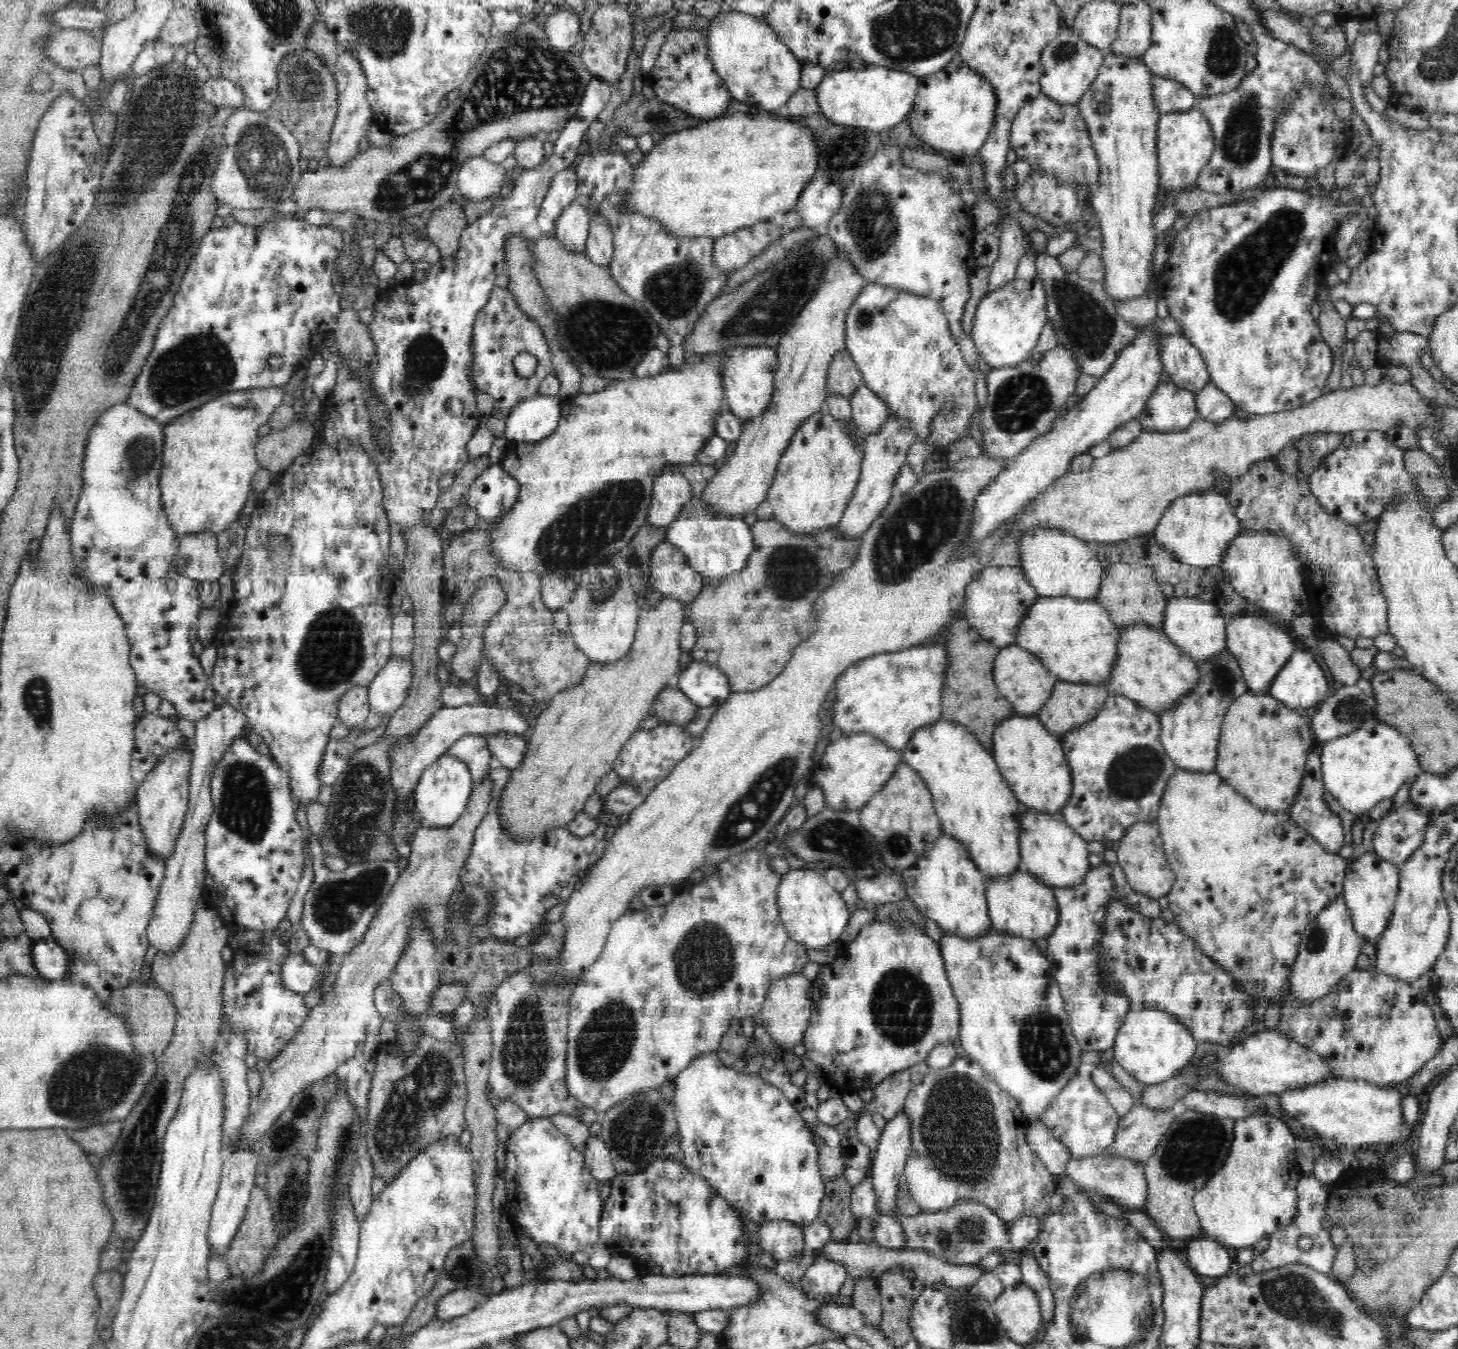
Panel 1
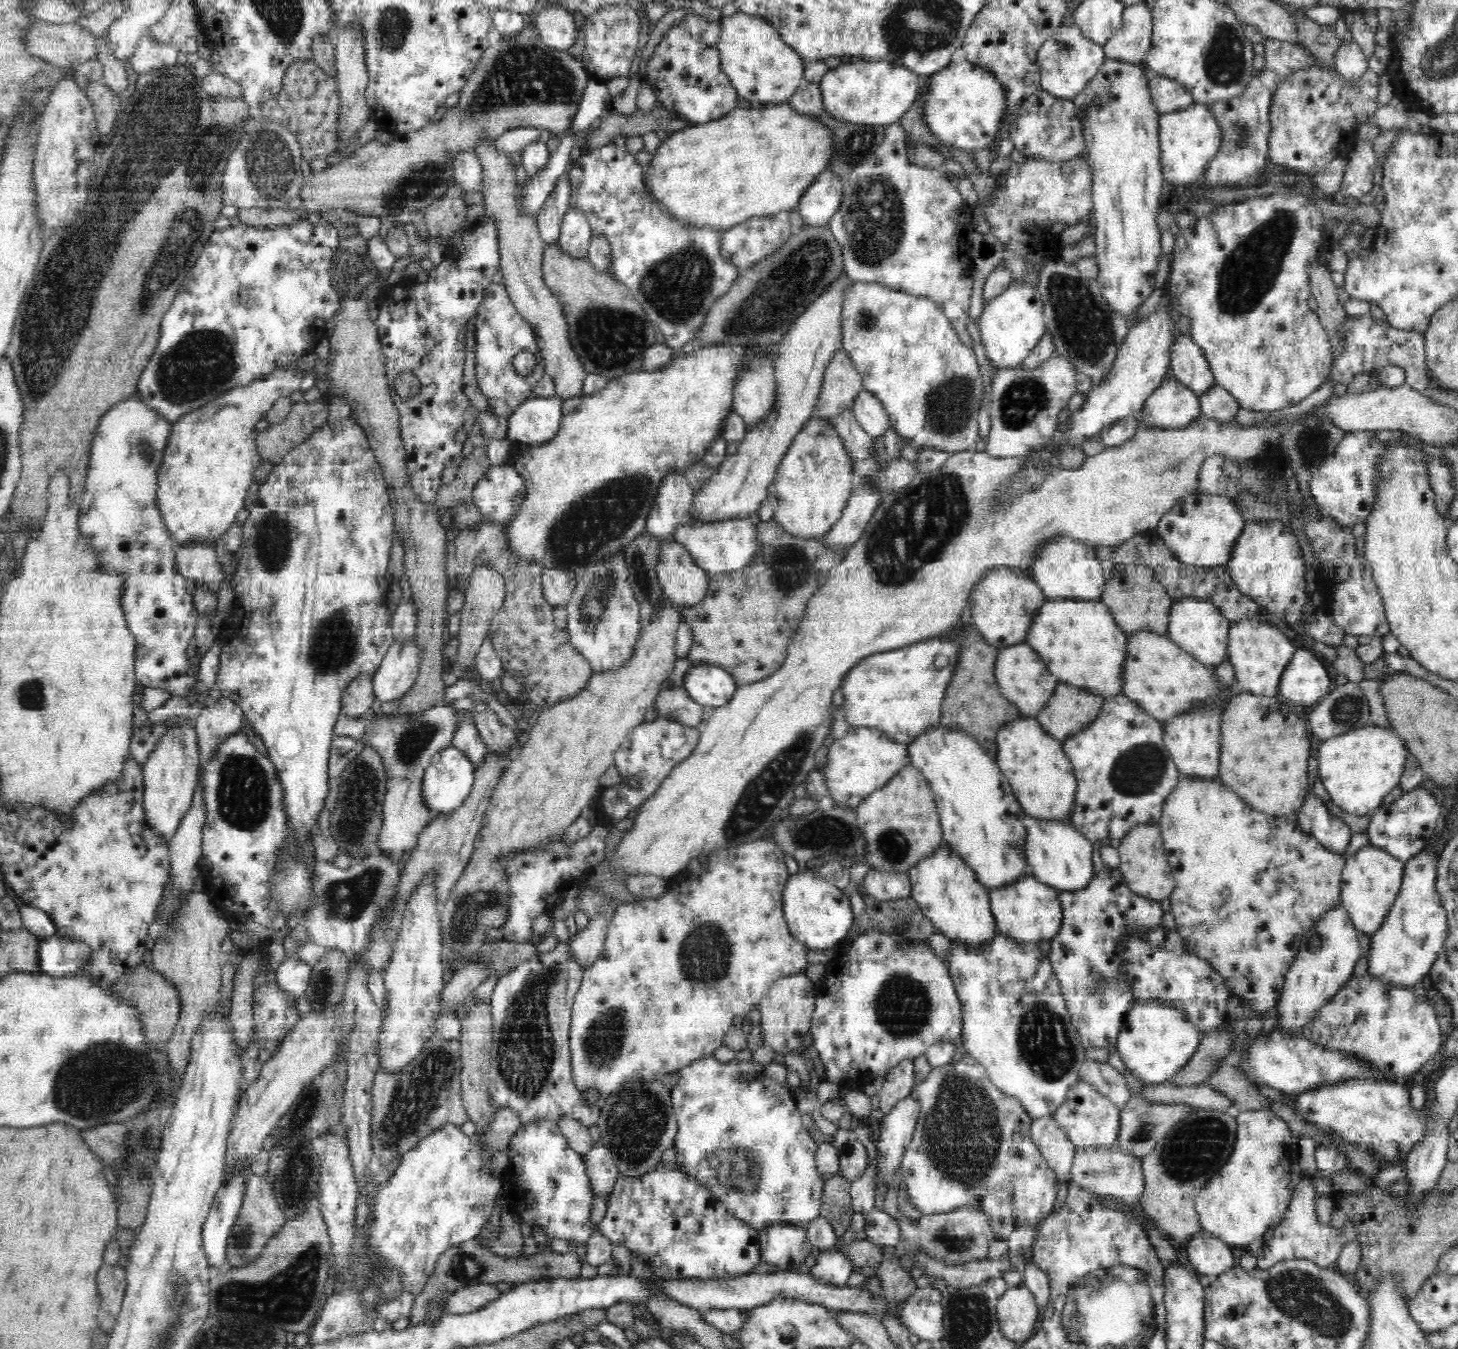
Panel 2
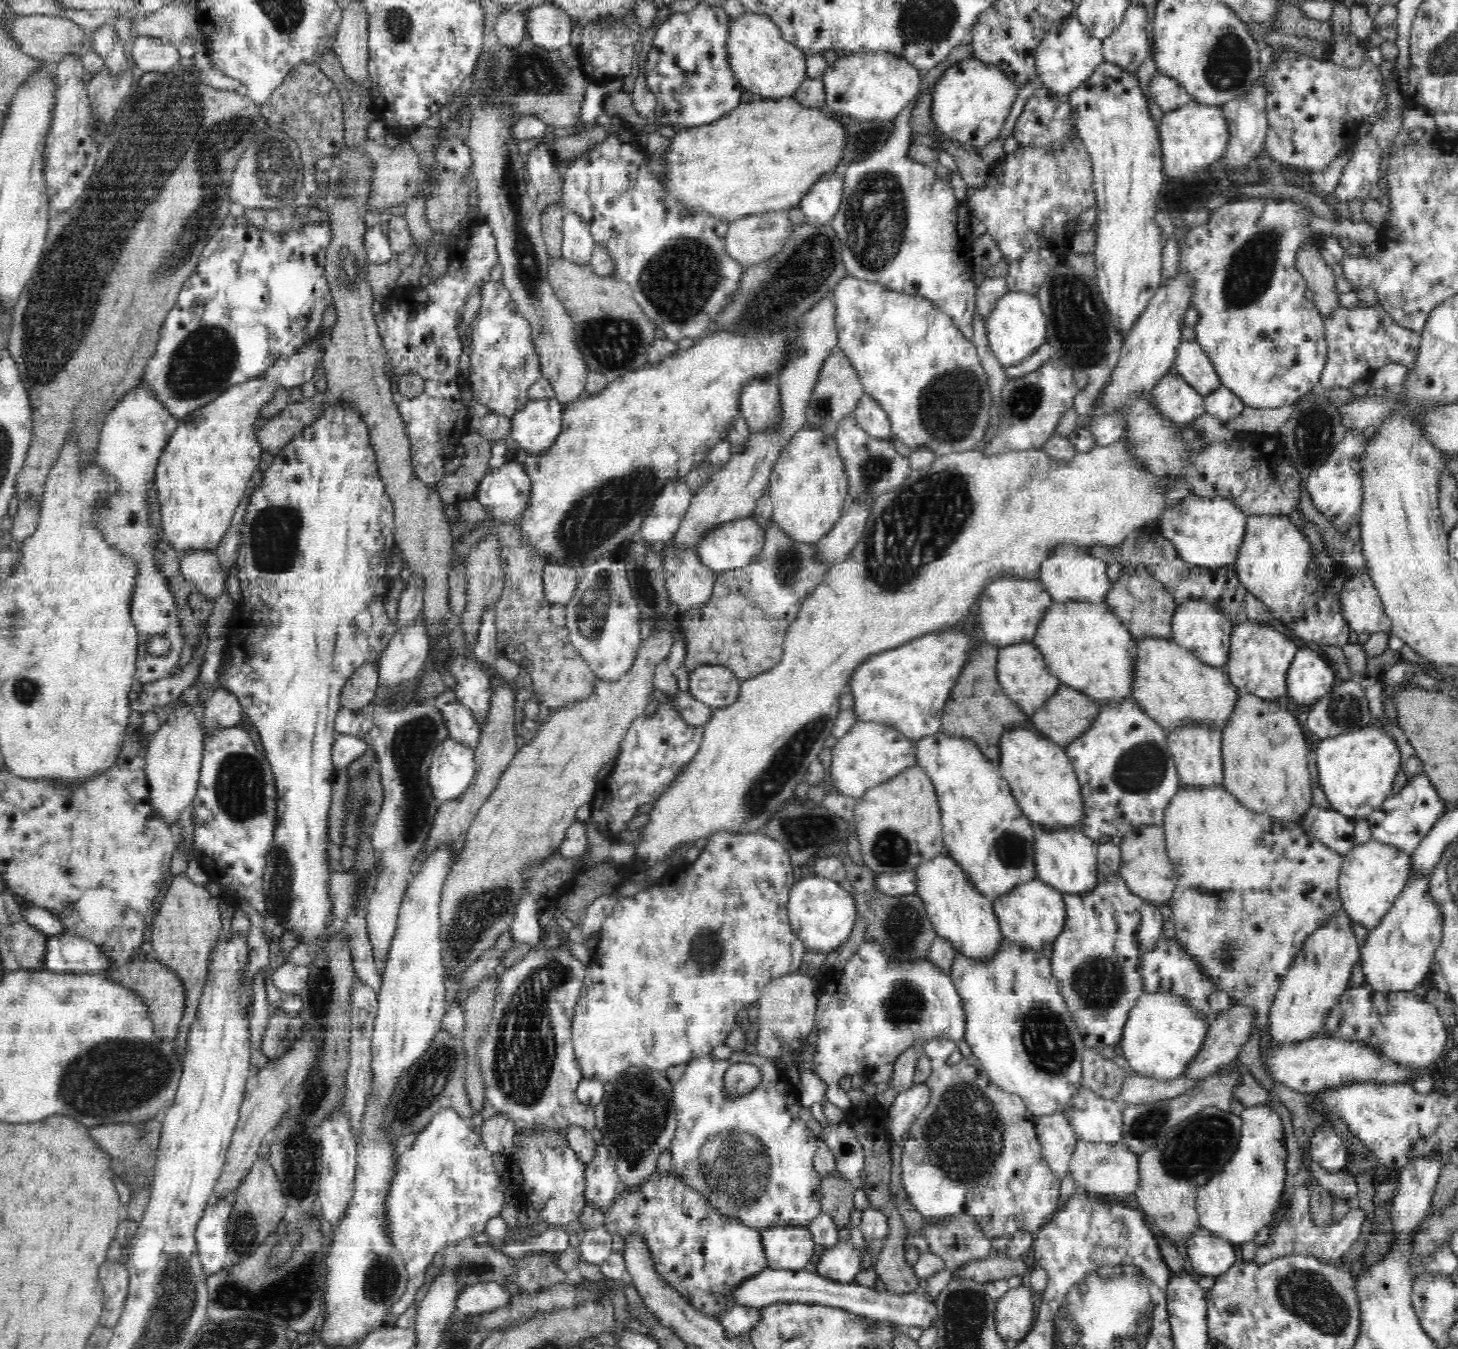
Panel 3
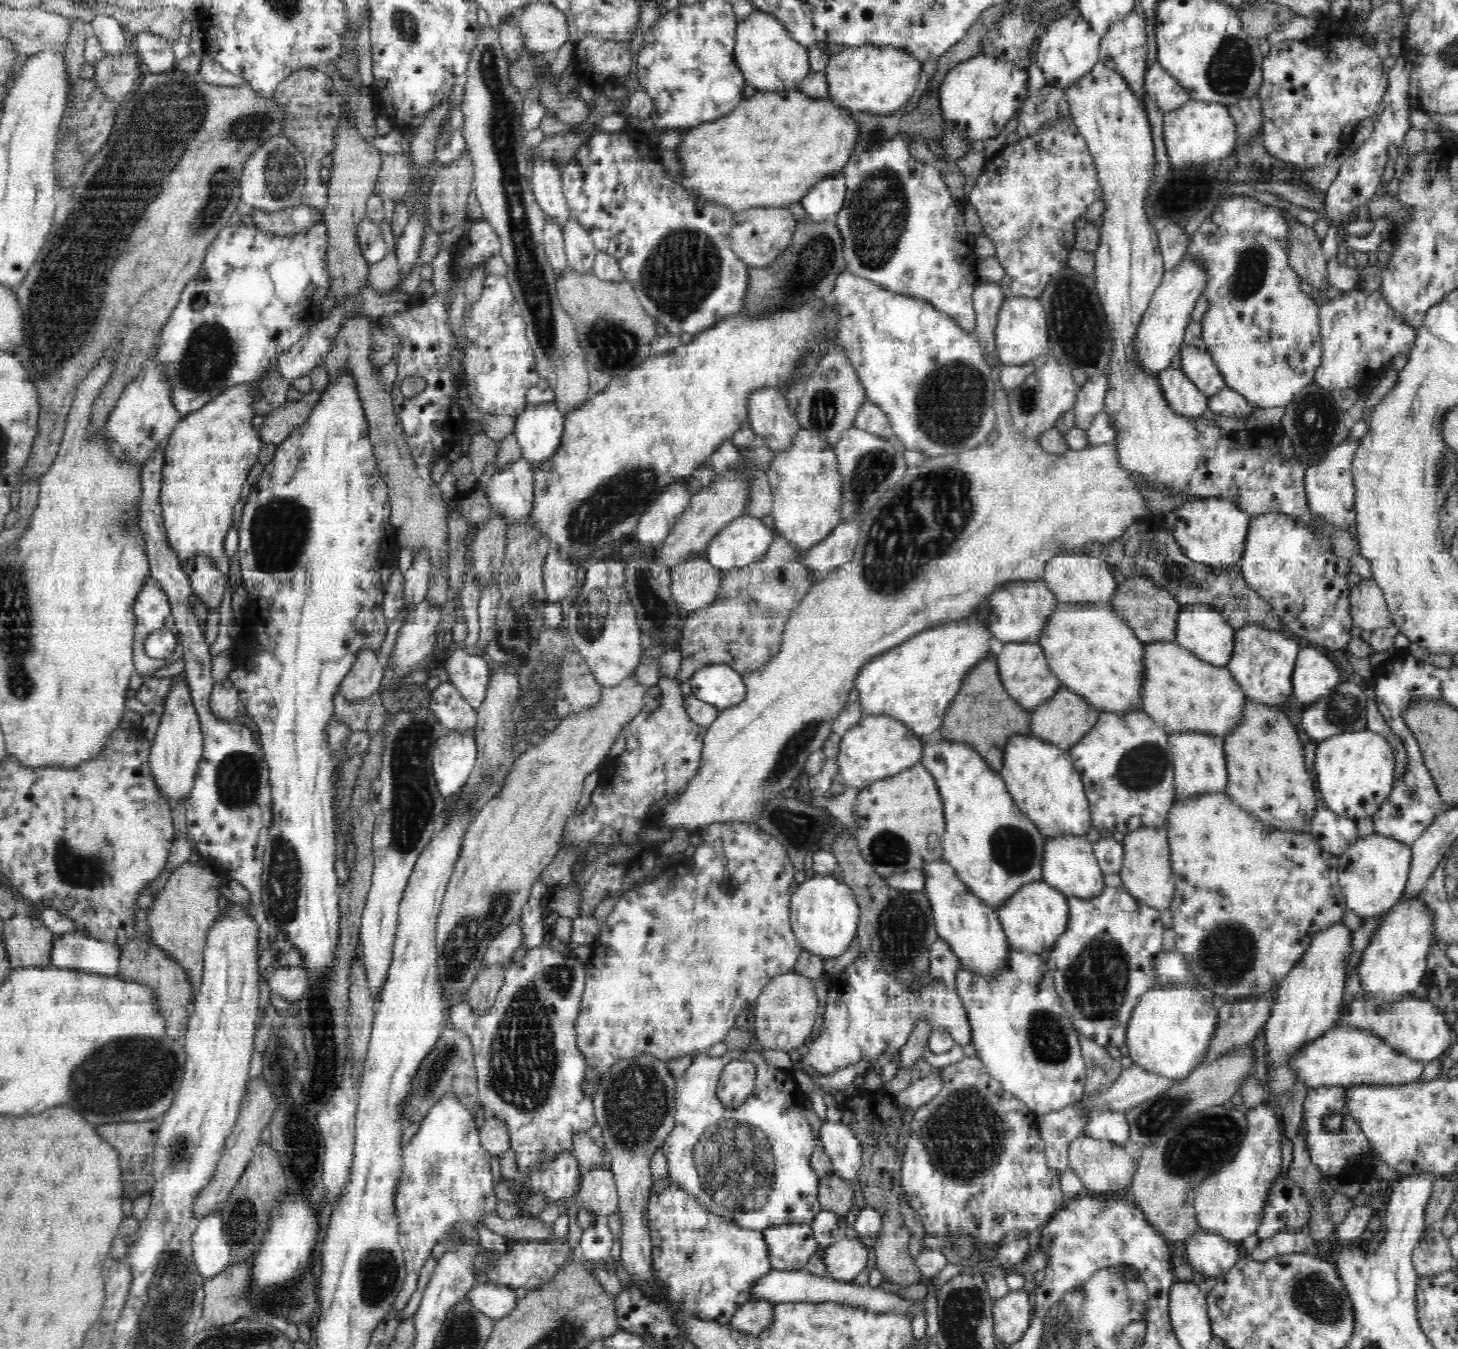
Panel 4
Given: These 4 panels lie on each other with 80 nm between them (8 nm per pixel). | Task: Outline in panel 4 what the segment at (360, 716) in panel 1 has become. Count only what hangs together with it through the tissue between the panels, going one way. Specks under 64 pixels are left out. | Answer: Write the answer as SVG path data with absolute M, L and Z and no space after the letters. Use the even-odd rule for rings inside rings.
M360 648L350 672L342 680L339 693L348 703L360 701L378 691L384 676L384 666L378 661L377 652L372 648Z

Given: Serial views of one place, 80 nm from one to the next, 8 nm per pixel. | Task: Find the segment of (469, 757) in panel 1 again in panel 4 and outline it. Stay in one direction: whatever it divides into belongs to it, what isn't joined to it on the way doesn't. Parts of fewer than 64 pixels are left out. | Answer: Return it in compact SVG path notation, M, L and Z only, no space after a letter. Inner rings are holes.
M449 681L440 683L431 693L429 710L449 732L470 732L477 725L476 710Z

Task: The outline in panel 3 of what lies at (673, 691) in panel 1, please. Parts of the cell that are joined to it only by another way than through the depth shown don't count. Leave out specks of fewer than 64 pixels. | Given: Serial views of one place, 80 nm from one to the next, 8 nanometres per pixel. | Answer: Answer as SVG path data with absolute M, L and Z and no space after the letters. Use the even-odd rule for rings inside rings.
M655 688L651 695L656 703L672 704L676 710L680 711L681 716L688 724L703 726L710 720L714 711L714 708L710 705L694 699L689 691L679 692L675 696L668 696Z

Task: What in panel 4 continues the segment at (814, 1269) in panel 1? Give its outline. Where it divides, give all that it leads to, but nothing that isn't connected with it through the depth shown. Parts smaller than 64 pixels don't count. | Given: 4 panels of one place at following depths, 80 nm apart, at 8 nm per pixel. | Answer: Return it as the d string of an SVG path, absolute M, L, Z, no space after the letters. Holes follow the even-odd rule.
M842 1236L825 1249L823 1254L826 1277L839 1281L853 1281L868 1266L868 1249L858 1236Z

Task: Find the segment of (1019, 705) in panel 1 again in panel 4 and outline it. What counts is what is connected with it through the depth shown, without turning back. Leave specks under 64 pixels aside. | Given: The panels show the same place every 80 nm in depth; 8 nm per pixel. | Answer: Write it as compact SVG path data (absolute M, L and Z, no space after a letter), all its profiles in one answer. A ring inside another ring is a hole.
M1026 641L1005 643L1003 649L996 654L999 677L1006 692L1018 705L1026 710L1032 710L1048 701L1058 688L1060 680L1052 674L1042 647Z

